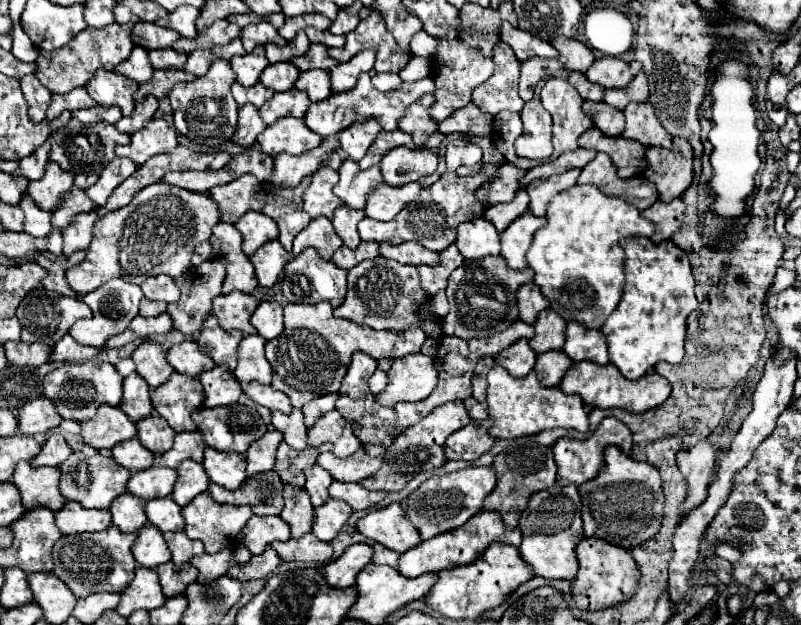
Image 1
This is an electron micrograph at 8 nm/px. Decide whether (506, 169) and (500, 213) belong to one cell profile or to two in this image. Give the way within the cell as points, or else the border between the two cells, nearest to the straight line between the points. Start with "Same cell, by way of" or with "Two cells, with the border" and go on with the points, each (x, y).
Two cells, with the border (485, 207), (493, 206), (494, 204), (499, 203), (511, 202), (514, 199), (514, 196), (517, 194), (517, 191), (521, 190), (521, 187)

